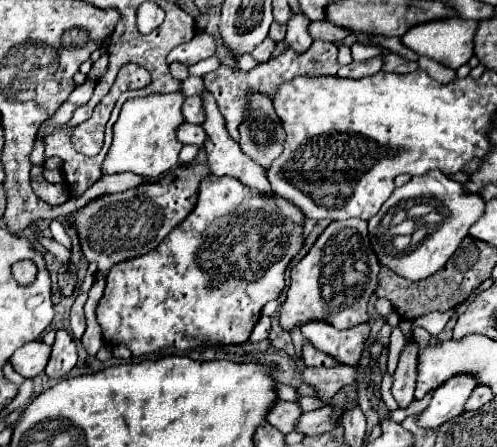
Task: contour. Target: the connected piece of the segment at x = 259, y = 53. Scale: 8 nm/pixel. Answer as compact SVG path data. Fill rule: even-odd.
M267 38L267 40L263 40L253 52L251 52L251 56L257 60L257 62L267 62L269 58L271 58L271 52L275 50L275 42L271 40L271 38Z

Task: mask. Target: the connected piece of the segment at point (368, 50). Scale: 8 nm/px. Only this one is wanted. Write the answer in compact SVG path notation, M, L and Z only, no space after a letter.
M358 42L351 47L351 53L354 61L365 61L375 56L382 56L383 49L376 45L365 45Z

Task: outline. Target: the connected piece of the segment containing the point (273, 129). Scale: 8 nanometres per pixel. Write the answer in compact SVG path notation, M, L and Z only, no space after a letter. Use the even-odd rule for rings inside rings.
M257 92L249 94L249 108L239 128L239 136L241 150L263 168L281 154L285 132L269 96Z

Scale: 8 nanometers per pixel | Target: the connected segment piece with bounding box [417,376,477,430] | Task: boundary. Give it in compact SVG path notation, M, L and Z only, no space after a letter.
M453 376L447 380L435 390L429 406L417 416L417 426L437 430L447 420L459 416L475 386L477 384L471 376Z

